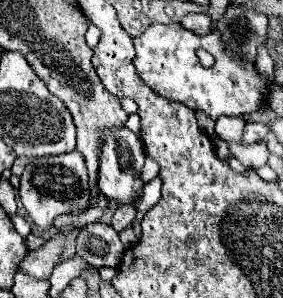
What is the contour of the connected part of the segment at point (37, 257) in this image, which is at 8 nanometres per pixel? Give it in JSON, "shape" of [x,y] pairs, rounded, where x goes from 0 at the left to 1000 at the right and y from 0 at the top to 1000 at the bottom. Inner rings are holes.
{"shape":[[[198,792],[134,839],[99,846],[99,859],[64,886],[64,899],[127,940],[163,940],[191,906],[191,893],[212,886],[219,839],[226,839],[226,799]]]}

